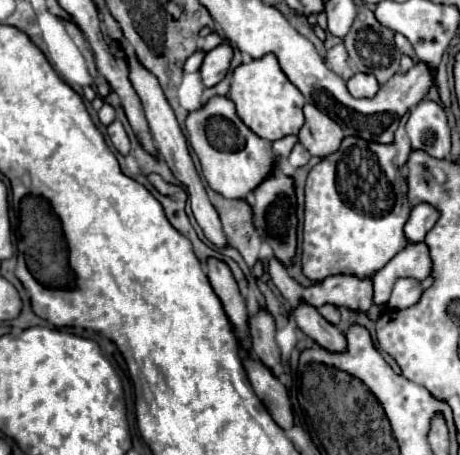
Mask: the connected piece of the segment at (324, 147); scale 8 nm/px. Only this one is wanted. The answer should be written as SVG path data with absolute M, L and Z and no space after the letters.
M305 104L305 124L299 132L299 142L309 150L309 154L325 158L327 154L339 150L341 140L341 126L327 114L319 112L315 106Z

